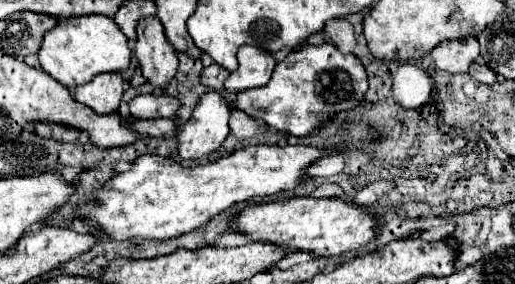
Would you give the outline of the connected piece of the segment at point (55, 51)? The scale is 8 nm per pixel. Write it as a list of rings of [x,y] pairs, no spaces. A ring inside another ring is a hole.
[[[74,16],[58,22],[38,50],[38,60],[44,72],[66,88],[76,88],[102,72],[124,72],[130,66],[130,42],[108,16]]]

